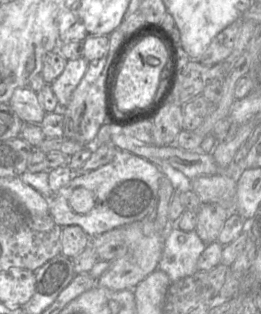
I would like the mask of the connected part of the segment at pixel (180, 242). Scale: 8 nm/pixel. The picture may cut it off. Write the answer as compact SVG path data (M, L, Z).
M171 228L164 237L158 269L165 272L171 282L191 276L198 271L197 262L205 247L195 230Z

